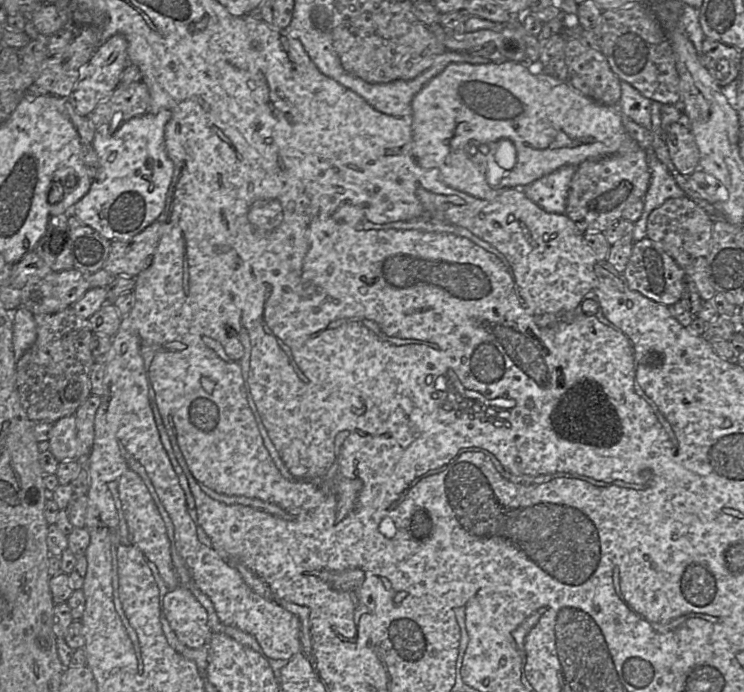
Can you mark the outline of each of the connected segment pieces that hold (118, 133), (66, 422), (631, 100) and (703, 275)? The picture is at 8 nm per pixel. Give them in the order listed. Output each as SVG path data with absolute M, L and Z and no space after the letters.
M162 109L157 113L147 112L133 117L122 123L112 134L109 132L109 125L105 124L95 131L92 145L99 158L98 174L92 180L88 193L74 205L72 213L104 238L110 241L128 240L158 220L162 214L174 172L174 163L165 144L165 126L170 117L171 112Z
M75 415L62 417L54 422L48 442L49 450L59 462L80 460Z
M621 81L621 96L617 103L623 116L629 117L635 123L652 130L651 105L653 100L643 96L627 82Z
M669 198L653 209L647 218L646 233L671 256L685 274L685 281L693 285L703 301L711 300L716 290L709 277L710 239L712 219L691 198Z

